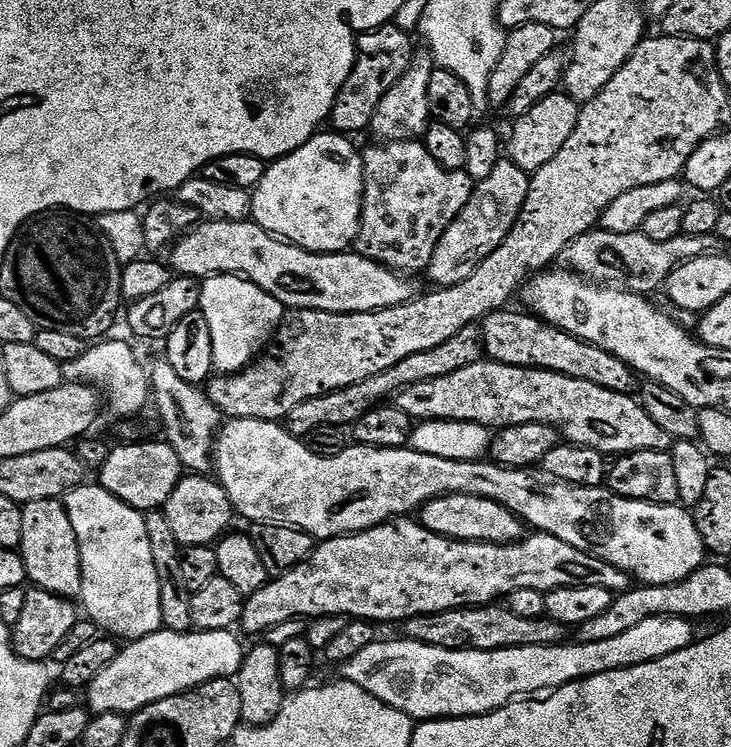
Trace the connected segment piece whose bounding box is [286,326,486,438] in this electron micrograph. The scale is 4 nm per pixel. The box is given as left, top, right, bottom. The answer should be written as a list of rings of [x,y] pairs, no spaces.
[[[473,326],[454,334],[442,346],[434,346],[434,350],[422,350],[422,354],[410,354],[410,358],[402,358],[398,366],[390,366],[390,370],[382,370],[382,374],[374,374],[374,378],[366,378],[361,384],[343,388],[318,398],[310,398],[310,402],[302,402],[289,414],[286,427],[293,436],[307,438],[318,426],[355,426],[358,418],[362,418],[374,407],[383,405],[387,398],[395,397],[406,386],[414,386],[414,382],[426,382],[430,378],[442,378],[446,374],[454,374],[454,370],[462,370],[462,366],[470,366],[474,362],[485,359],[484,333]]]

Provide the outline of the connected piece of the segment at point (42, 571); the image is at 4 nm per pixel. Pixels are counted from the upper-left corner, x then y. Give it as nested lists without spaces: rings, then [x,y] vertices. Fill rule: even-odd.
[[[63,499],[43,500],[23,505],[22,542],[20,557],[26,562],[29,581],[37,588],[44,588],[59,596],[79,597],[82,590],[82,558],[78,538]]]

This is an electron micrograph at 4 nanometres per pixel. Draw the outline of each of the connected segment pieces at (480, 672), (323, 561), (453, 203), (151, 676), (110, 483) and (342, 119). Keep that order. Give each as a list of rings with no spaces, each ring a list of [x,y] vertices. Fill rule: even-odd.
[[[658,614],[658,618],[646,618],[639,626],[602,642],[565,642],[489,652],[477,648],[439,648],[407,638],[378,638],[366,646],[366,650],[339,665],[338,672],[347,683],[358,685],[416,722],[485,716],[487,712],[505,708],[517,698],[532,698],[576,680],[666,658],[691,646],[694,642],[692,628],[693,621],[686,618]]]
[[[400,518],[395,522],[368,528],[365,532],[349,532],[333,540],[322,540],[298,566],[289,572],[281,572],[269,579],[262,590],[247,597],[242,610],[239,627],[250,635],[267,634],[278,622],[290,622],[301,618],[318,616],[343,616],[357,620],[397,620],[403,622],[415,616],[435,612],[449,612],[452,608],[487,606],[506,598],[514,590],[538,590],[550,593],[566,586],[599,584],[600,575],[606,571],[601,561],[589,553],[578,550],[562,538],[554,538],[545,532],[533,531],[516,544],[491,544],[451,540],[426,530],[412,518]]]
[[[405,138],[390,140],[375,145],[377,148],[364,148],[364,209],[360,215],[360,229],[356,235],[355,251],[387,268],[401,274],[423,273],[434,258],[442,234],[458,218],[458,214],[470,202],[474,181],[466,170],[451,172],[434,162],[430,150],[426,150],[423,139]]]
[[[161,630],[141,640],[125,643],[119,649],[114,662],[110,662],[110,666],[106,666],[106,670],[98,673],[92,679],[92,683],[88,685],[86,689],[86,695],[88,695],[87,707],[96,714],[102,712],[131,714],[137,712],[140,708],[158,702],[162,698],[177,696],[180,692],[189,692],[191,688],[197,688],[200,684],[205,684],[211,680],[227,680],[235,677],[244,664],[244,653],[246,651],[245,645],[240,645],[240,640],[235,636],[236,634],[232,630],[227,632],[191,630],[184,633]]]
[[[152,440],[149,444],[120,444],[113,447],[98,469],[98,483],[131,508],[149,514],[163,509],[182,478],[182,465],[171,444]]]
[[[394,22],[360,33],[356,41],[356,61],[350,70],[350,78],[346,78],[342,90],[338,90],[338,98],[332,107],[330,124],[337,133],[367,133],[371,129],[374,114],[382,103],[382,98],[386,98],[386,90],[390,90],[390,86],[394,86],[394,82],[398,82],[398,78],[406,74],[406,66],[410,66],[414,51],[412,39],[409,33]]]

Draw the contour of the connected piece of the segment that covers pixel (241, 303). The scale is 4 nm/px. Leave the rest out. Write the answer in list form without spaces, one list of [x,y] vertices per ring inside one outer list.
[[[216,275],[205,277],[201,283],[199,311],[210,325],[215,369],[221,375],[235,375],[263,353],[280,327],[286,309],[251,280],[236,275]]]

